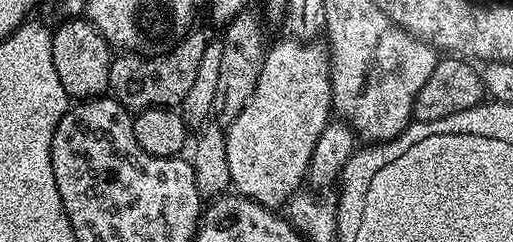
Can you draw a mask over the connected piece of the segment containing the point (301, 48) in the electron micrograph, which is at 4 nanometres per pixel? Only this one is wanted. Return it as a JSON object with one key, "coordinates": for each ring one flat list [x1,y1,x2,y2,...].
{"coordinates":[[287,40,265,52,258,87,224,135,231,188,270,210,283,206,305,184,314,145,334,113,327,48,320,43]]}

